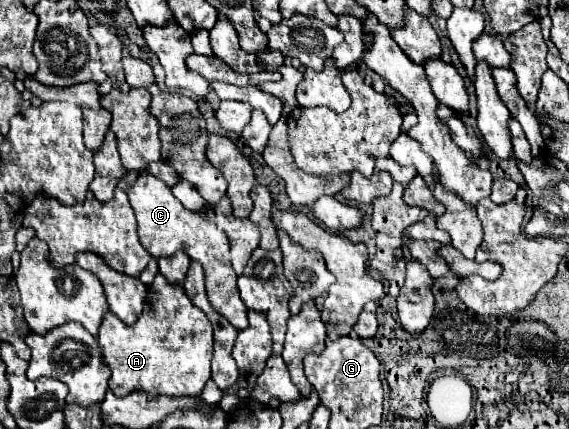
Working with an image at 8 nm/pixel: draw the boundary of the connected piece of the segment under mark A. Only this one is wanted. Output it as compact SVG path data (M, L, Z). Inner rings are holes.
M157 274L149 286L145 308L143 308L143 314L139 316L139 320L133 326L127 326L121 320L117 320L117 316L107 312L103 316L97 340L103 348L103 360L113 370L113 374L109 378L109 388L117 396L125 396L135 390L147 392L149 400L153 400L155 396L161 396L161 394L175 396L175 398L199 396L205 382L211 378L211 356L213 356L211 324L209 324L205 312L201 312L201 308L197 308L189 300L183 286L169 284L165 280L165 276L161 276L161 274Z

